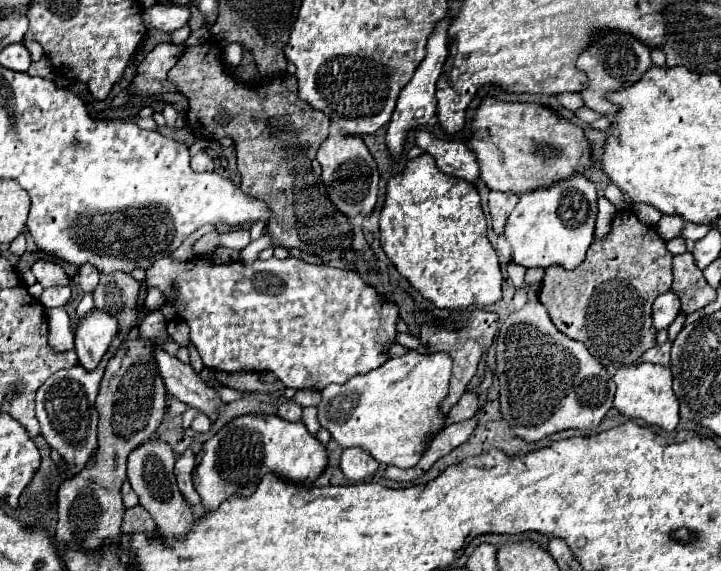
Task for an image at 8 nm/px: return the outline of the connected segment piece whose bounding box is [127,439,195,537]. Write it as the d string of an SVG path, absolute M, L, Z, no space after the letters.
M151 439L151 441L143 443L141 447L137 447L129 455L127 479L131 481L131 487L139 497L139 505L143 509L147 509L149 515L155 519L155 523L159 527L159 533L169 535L169 537L171 535L183 537L185 531L191 529L195 517L193 517L193 509L185 503L185 497L181 495L181 491L175 483L173 465L175 465L173 449L167 443L159 441L159 439Z

